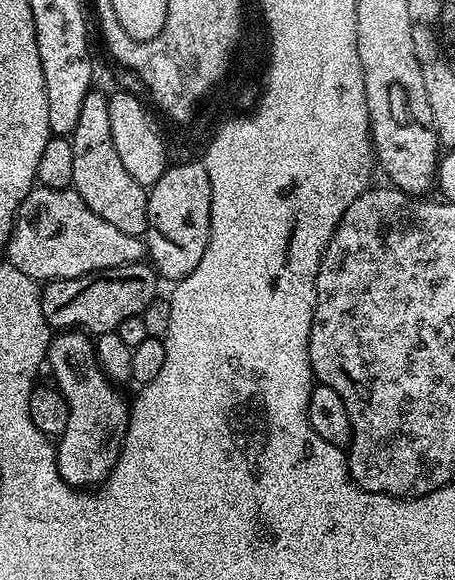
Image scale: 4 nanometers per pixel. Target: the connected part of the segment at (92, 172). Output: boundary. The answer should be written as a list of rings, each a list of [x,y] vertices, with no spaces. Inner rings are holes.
[[[90,92],[83,100],[83,112],[79,112],[79,124],[75,124],[71,135],[75,152],[75,176],[72,189],[79,197],[107,224],[119,228],[119,232],[127,232],[138,236],[144,235],[147,228],[147,190],[140,186],[123,168],[123,160],[119,160],[119,152],[115,152],[115,144],[111,140],[111,116],[109,100],[103,93]]]

